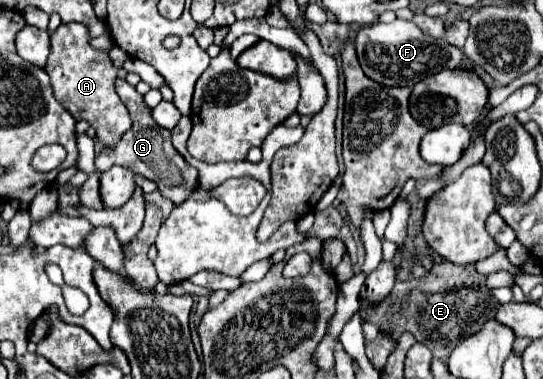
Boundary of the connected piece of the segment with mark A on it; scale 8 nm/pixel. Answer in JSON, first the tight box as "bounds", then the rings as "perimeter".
{"bounds":[45,23,131,147],"perimeter":[[[61,23],[57,31],[51,33],[51,53],[45,65],[47,75],[51,77],[55,99],[77,119],[89,121],[97,131],[97,141],[105,147],[115,147],[123,133],[131,129],[131,117],[123,101],[115,91],[117,69],[111,65],[111,59],[103,51],[95,51],[89,45],[89,31],[81,23]]]}

